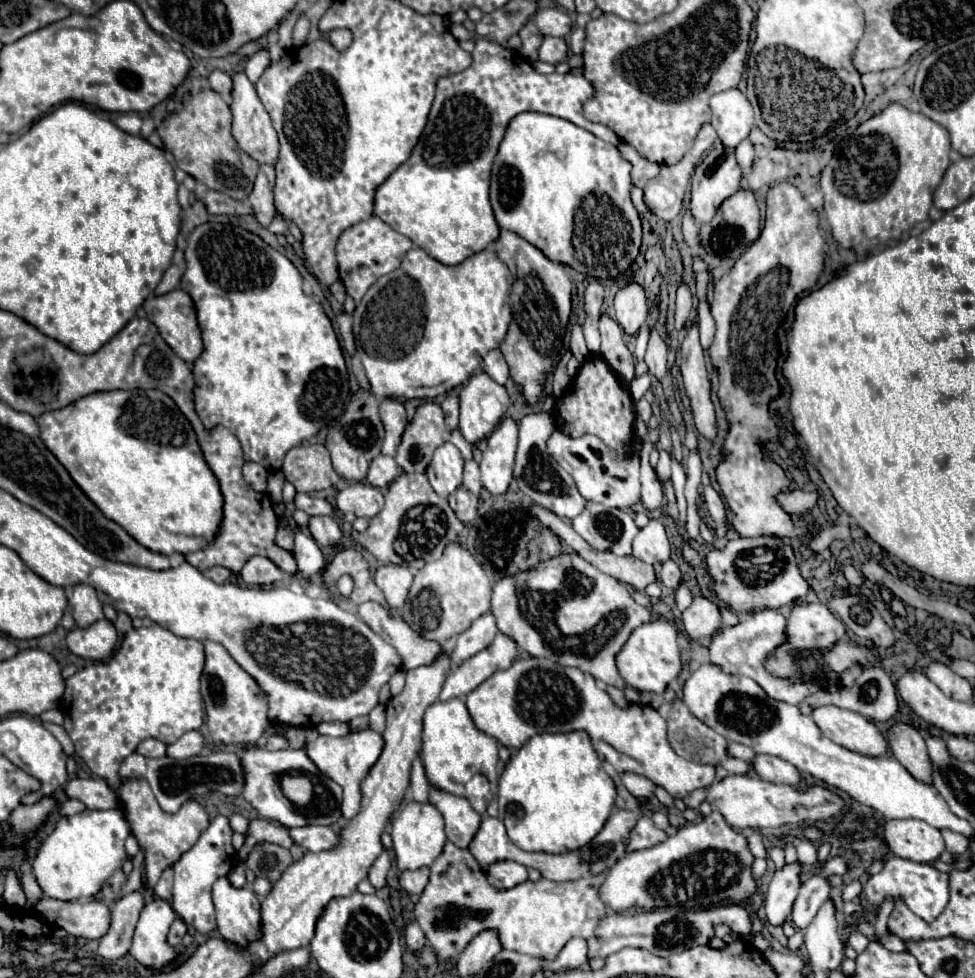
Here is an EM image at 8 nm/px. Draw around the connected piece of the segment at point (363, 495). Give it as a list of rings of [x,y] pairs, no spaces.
[[[354,482],[354,484],[350,484],[338,492],[336,506],[344,514],[354,512],[356,516],[372,518],[384,506],[384,496],[378,488],[374,488],[366,482]]]

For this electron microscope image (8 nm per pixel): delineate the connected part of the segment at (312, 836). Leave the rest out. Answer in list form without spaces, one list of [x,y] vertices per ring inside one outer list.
[[[300,826],[300,828],[286,828],[290,838],[310,852],[330,850],[338,842],[338,832],[330,826]]]

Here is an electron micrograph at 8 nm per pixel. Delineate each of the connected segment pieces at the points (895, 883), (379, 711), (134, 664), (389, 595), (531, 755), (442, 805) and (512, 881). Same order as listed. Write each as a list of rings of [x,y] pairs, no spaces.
[[[888,856],[884,860],[884,868],[868,878],[864,886],[864,898],[868,908],[874,912],[882,908],[886,898],[902,900],[904,904],[908,904],[908,908],[912,908],[916,916],[920,916],[926,922],[932,922],[946,908],[950,900],[950,876],[948,872],[936,870],[932,864],[920,864],[898,856]]]
[[[378,704],[372,712],[370,712],[370,728],[374,732],[384,732],[384,706]]]
[[[152,624],[148,628],[130,630],[120,650],[108,660],[84,666],[80,672],[66,680],[64,692],[64,730],[76,746],[76,754],[86,762],[86,766],[100,778],[108,780],[112,786],[118,784],[118,768],[126,756],[130,756],[136,746],[146,738],[156,738],[164,744],[176,742],[182,734],[198,730],[204,722],[202,696],[200,696],[200,676],[204,668],[202,642],[192,638],[180,638],[170,630]]]
[[[386,564],[380,566],[374,576],[378,588],[384,592],[386,602],[390,608],[402,608],[412,584],[412,574],[406,566]]]
[[[586,732],[566,734],[536,734],[506,762],[498,780],[498,806],[500,818],[508,830],[510,840],[528,852],[562,854],[586,846],[604,826],[616,800],[612,778],[604,772],[602,760],[592,748]]]
[[[430,788],[430,804],[434,804],[446,822],[446,836],[458,848],[468,848],[476,828],[480,828],[480,816],[472,810],[470,802],[462,796],[448,794],[438,788]]]
[[[504,860],[504,862],[490,864],[486,868],[486,876],[488,876],[490,886],[494,886],[498,890],[510,890],[528,880],[528,870],[518,862]]]

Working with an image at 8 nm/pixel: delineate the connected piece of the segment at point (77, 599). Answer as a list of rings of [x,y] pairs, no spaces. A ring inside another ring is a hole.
[[[88,584],[72,586],[70,596],[68,596],[68,608],[72,610],[72,616],[80,628],[86,628],[92,622],[104,618],[102,602],[98,600],[96,590]]]

